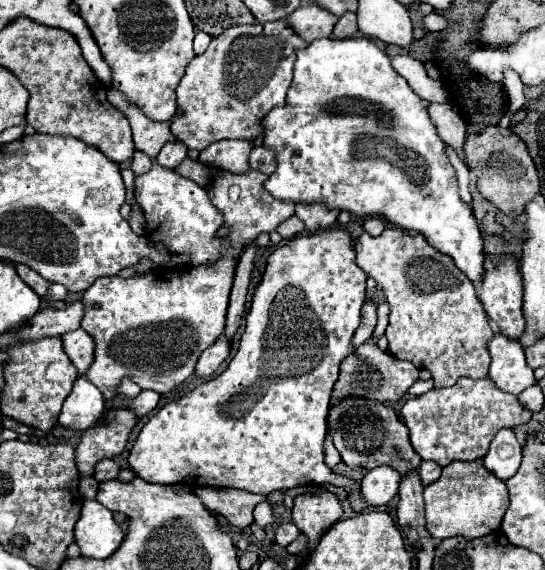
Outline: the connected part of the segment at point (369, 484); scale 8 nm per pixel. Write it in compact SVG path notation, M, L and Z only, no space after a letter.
M380 466L364 474L360 494L372 506L384 506L398 494L402 474L392 470L390 466Z

